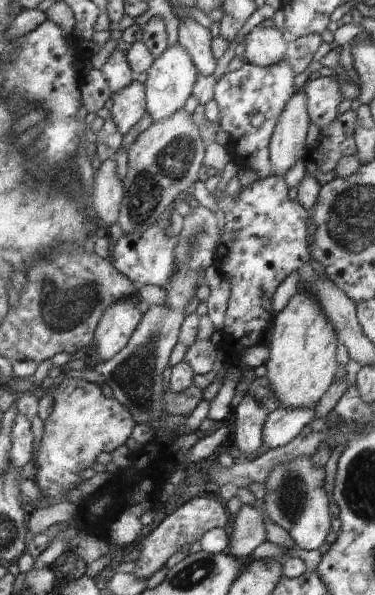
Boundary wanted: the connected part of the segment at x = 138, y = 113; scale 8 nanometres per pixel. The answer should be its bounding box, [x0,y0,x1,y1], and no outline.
[112,81,149,136]

